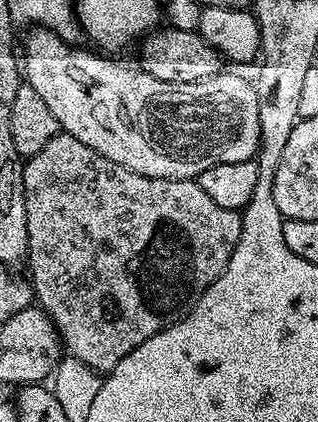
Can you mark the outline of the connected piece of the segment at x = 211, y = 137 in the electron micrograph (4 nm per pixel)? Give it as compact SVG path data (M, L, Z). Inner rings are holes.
M34 26L27 32L30 33L26 36L26 45L20 48L20 68L25 83L30 84L48 105L48 110L52 110L59 129L96 150L96 154L104 154L104 158L141 176L169 180L193 180L211 166L257 157L262 144L258 90L244 77L223 70L210 80L200 82L160 82L160 78L152 78L152 74L141 67L116 64L112 61L115 59L89 47L66 43L51 29Z

